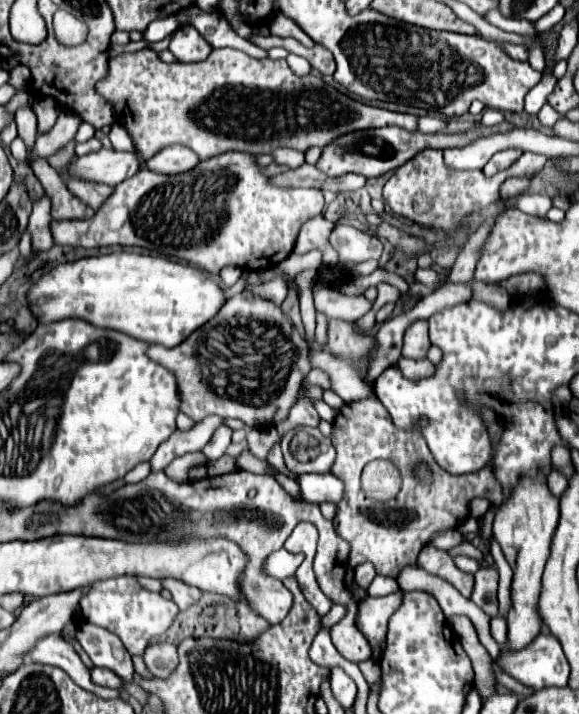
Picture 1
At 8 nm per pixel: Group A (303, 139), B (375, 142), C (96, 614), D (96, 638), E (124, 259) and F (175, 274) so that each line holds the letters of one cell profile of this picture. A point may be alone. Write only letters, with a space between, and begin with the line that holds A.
A
B
C
D
E F

